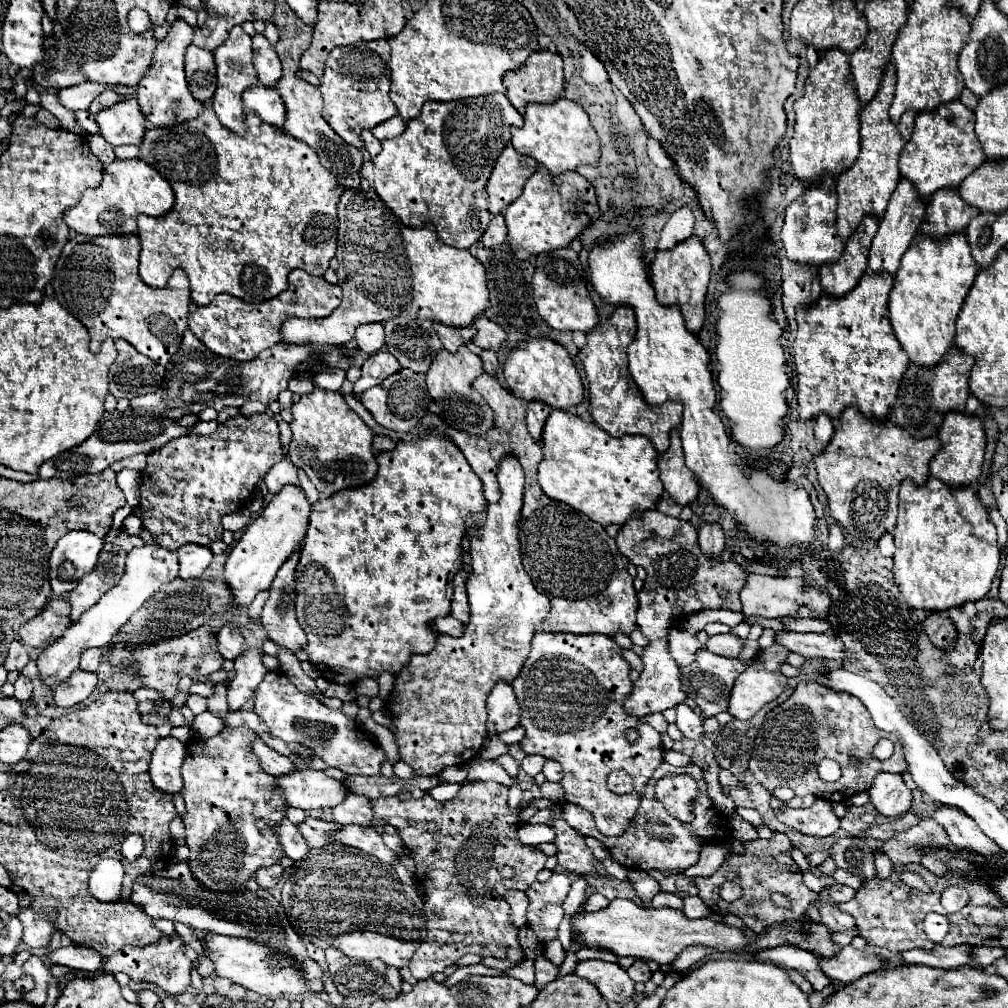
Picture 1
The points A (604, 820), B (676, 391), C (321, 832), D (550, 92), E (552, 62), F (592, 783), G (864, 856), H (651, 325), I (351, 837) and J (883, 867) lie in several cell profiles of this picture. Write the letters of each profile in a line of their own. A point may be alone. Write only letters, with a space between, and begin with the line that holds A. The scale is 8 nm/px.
A F
B H
C
D E
G
I
J

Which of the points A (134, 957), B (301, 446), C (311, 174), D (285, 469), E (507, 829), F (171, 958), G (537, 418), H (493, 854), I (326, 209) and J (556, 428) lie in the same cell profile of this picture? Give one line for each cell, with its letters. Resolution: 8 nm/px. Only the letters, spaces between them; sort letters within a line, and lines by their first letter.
A F
B
C I
D
E H
G
J

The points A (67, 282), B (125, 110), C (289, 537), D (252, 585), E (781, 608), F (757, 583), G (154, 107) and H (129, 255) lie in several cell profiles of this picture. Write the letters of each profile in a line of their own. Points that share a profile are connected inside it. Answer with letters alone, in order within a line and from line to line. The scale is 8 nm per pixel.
A H
B
C D
E F
G

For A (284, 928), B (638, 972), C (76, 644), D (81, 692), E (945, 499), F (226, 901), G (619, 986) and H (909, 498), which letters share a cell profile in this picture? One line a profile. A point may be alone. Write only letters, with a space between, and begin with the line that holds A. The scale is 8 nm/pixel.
A F
B
C
D
E H
G

